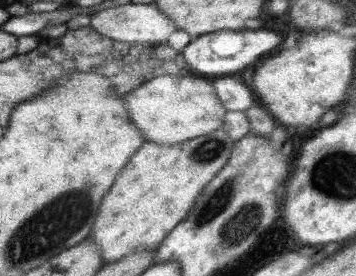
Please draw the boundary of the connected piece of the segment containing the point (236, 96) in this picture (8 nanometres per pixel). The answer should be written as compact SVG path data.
M225 75L212 81L215 94L227 112L245 112L257 101L251 87L239 79L239 75Z

